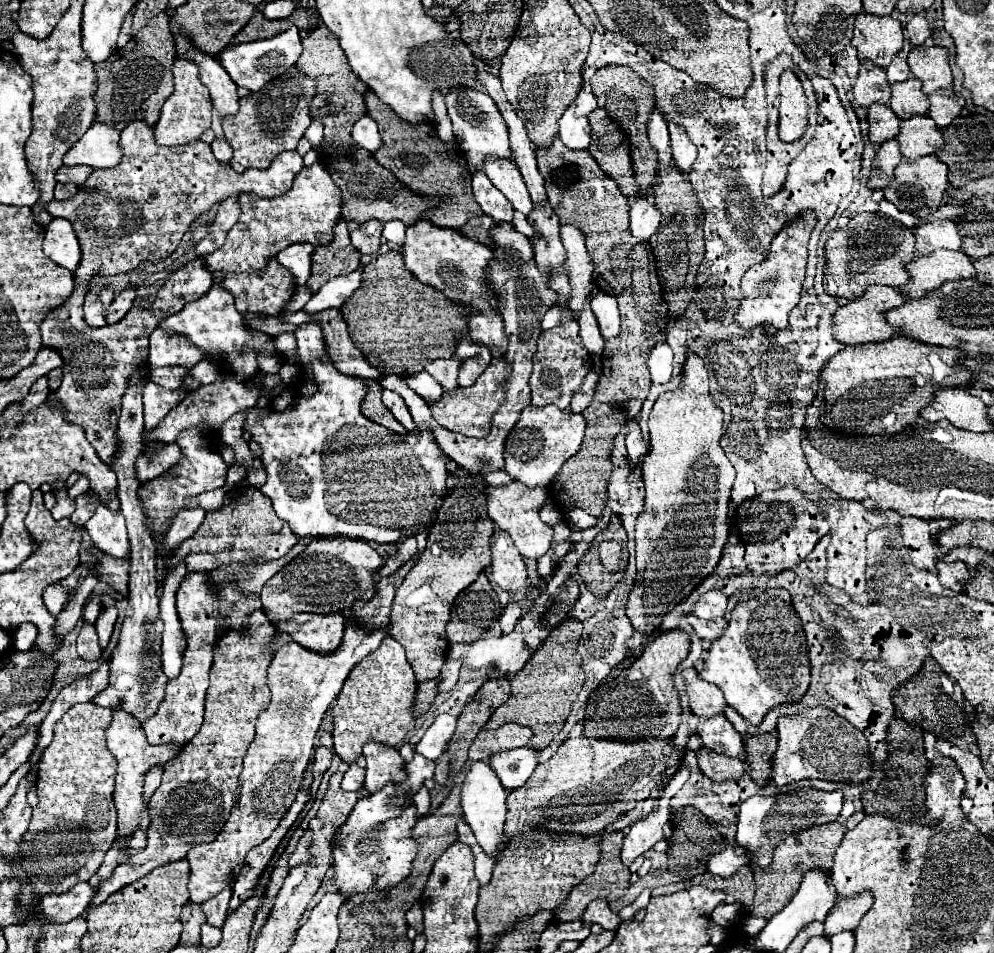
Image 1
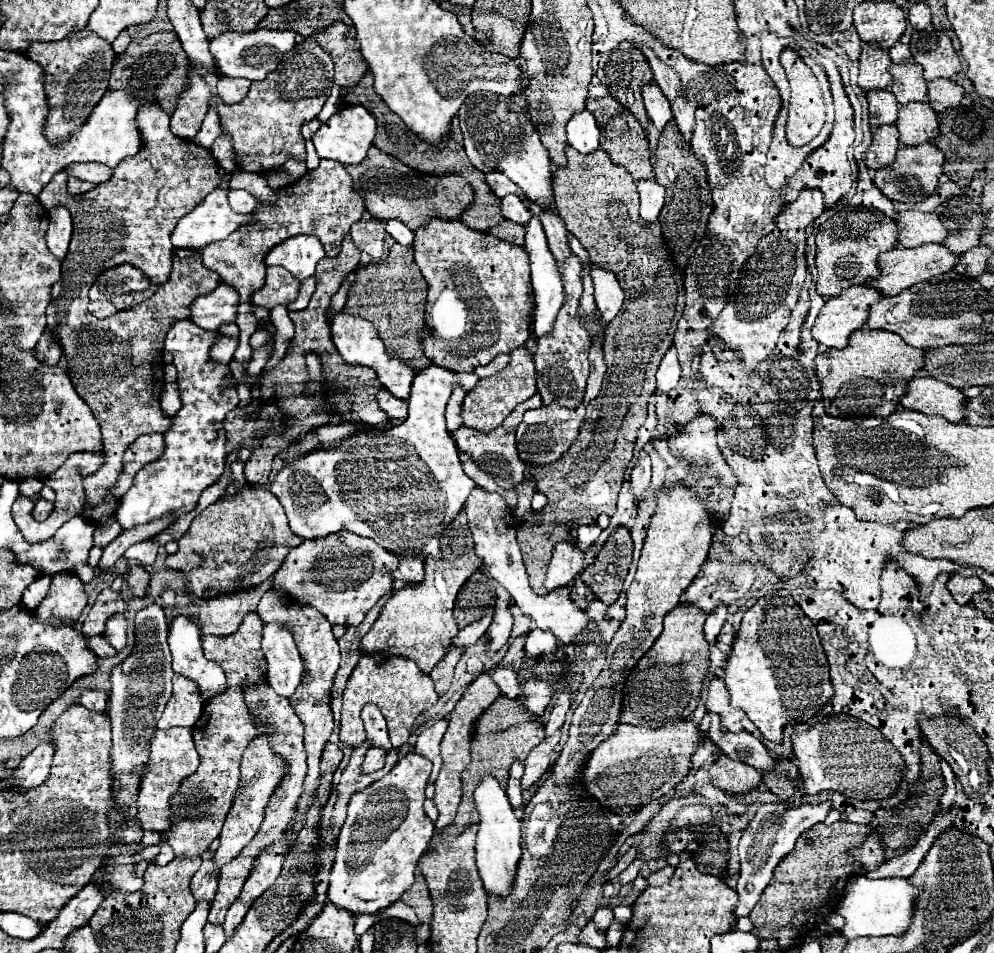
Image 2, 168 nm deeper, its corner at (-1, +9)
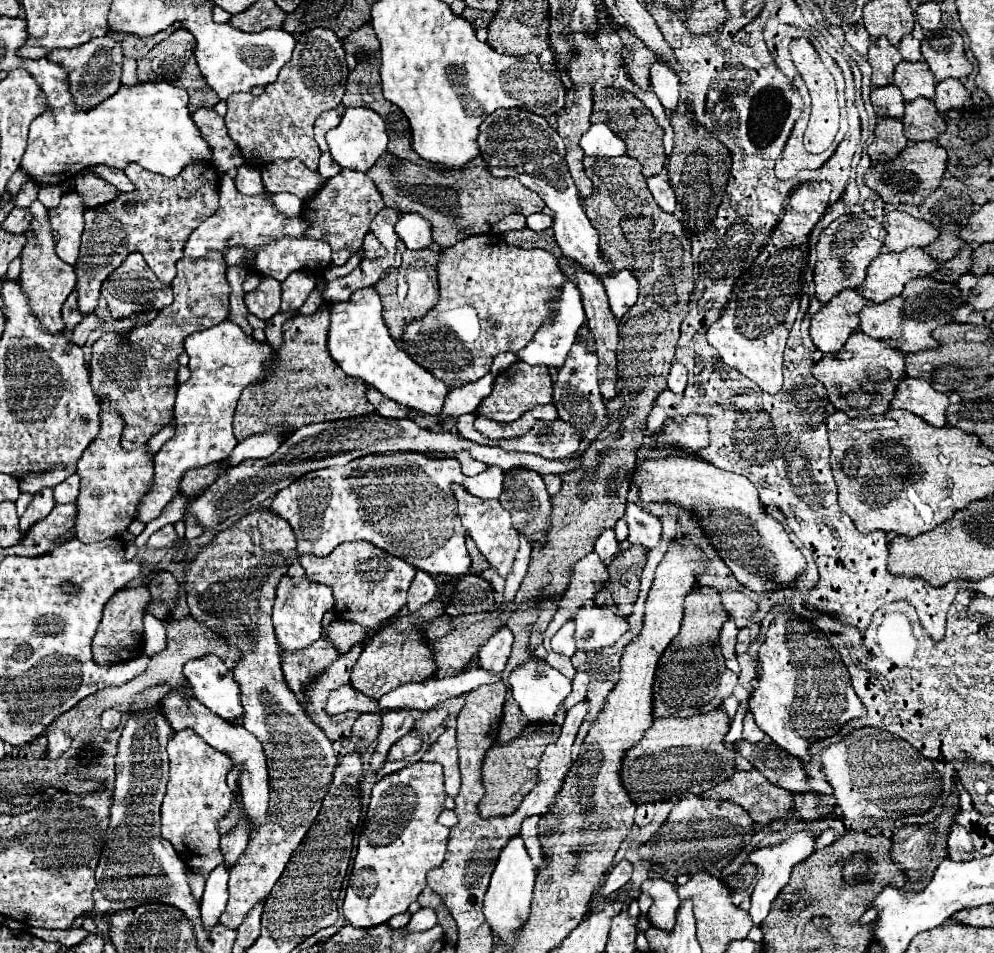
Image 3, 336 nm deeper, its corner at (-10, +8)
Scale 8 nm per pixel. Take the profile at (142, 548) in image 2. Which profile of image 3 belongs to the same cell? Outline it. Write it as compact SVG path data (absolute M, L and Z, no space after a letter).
M165 525L163 529L159 529L157 533L151 535L147 547L149 547L149 549L161 549L161 547L165 547L165 545L169 545L169 543L175 543L175 539L177 539L175 527L173 527L173 525Z

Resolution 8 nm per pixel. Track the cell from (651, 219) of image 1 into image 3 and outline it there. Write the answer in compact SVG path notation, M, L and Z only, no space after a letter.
M659 175L647 177L647 185L649 185L649 191L651 191L651 195L655 197L657 205L659 205L663 211L673 213L677 199L675 199L675 193L673 193L671 185L669 185L665 179L661 179Z

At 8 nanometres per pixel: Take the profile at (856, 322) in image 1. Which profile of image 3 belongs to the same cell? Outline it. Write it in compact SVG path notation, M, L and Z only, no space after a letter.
M845 289L811 317L809 335L815 347L823 353L839 351L845 339L859 327L859 311L867 299L857 295L855 289Z

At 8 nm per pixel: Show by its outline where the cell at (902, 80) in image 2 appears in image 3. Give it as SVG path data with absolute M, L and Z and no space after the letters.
M901 61L895 69L893 83L901 89L905 101L913 101L917 97L929 97L935 95L935 79L929 67L925 67L925 61Z

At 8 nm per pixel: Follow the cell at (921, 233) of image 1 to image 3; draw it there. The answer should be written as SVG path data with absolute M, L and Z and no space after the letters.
M903 211L887 213L883 227L887 231L883 247L893 253L899 253L907 247L925 247L937 239L937 229L929 227L927 221L915 219Z

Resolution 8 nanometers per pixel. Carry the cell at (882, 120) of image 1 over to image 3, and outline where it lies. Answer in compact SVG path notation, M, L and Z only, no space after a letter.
M885 85L885 87L875 87L871 91L871 103L877 113L877 117L903 117L903 105L905 99L899 91L897 85Z

